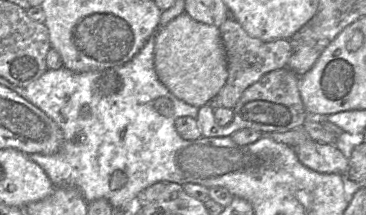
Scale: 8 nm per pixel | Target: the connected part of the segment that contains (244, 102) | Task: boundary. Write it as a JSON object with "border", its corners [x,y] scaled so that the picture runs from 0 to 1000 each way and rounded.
{"border":[[[787,312],[757,321],[724,344],[710,372],[680,400],[637,502],[634,563],[601,591],[585,544],[585,502],[574,484],[541,512],[536,558],[555,637],[617,637],[664,595],[705,605],[719,628],[743,614],[779,614],[828,591],[842,549],[817,423],[820,358]]]}

